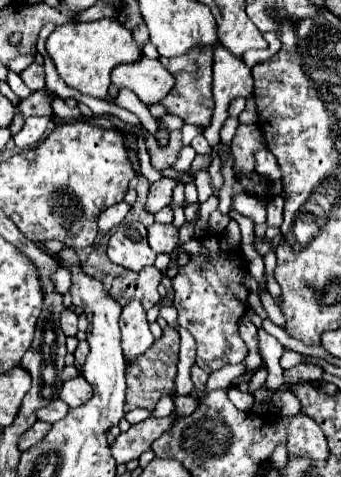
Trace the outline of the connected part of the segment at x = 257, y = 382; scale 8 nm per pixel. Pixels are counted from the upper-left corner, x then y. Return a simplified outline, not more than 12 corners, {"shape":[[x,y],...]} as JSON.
{"shape":[[266,368],[256,371],[249,383],[253,395],[266,381]]}

